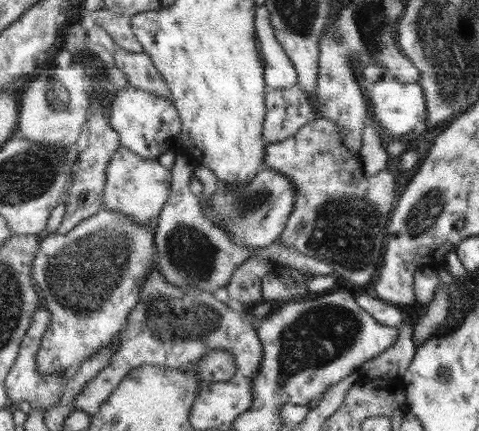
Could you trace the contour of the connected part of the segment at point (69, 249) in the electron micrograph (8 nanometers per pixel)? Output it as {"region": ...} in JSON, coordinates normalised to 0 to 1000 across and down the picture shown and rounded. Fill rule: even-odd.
{"region":[[[221,485],[209,487],[209,492],[196,497],[190,506],[167,515],[167,522],[159,524],[154,534],[146,534],[146,538],[113,538],[96,543],[94,548],[84,548],[81,573],[67,610],[65,636],[67,645],[71,645],[71,654],[75,654],[75,664],[79,664],[79,673],[84,673],[88,696],[96,701],[94,715],[100,715],[106,738],[104,759],[100,759],[96,775],[90,780],[84,810],[75,817],[73,840],[79,849],[84,872],[92,872],[92,868],[96,868],[96,872],[125,872],[125,868],[136,868],[136,872],[140,872],[165,849],[165,842],[186,835],[211,812],[209,807],[221,807],[225,798],[234,798],[242,784],[248,784],[248,770],[261,761],[271,722],[276,722],[276,715],[288,703],[288,694],[292,691],[288,673],[292,673],[292,661],[296,661],[301,647],[305,647],[301,640],[309,638],[313,624],[317,624],[322,585],[319,541],[309,524],[284,522],[263,501],[228,492]]]}

